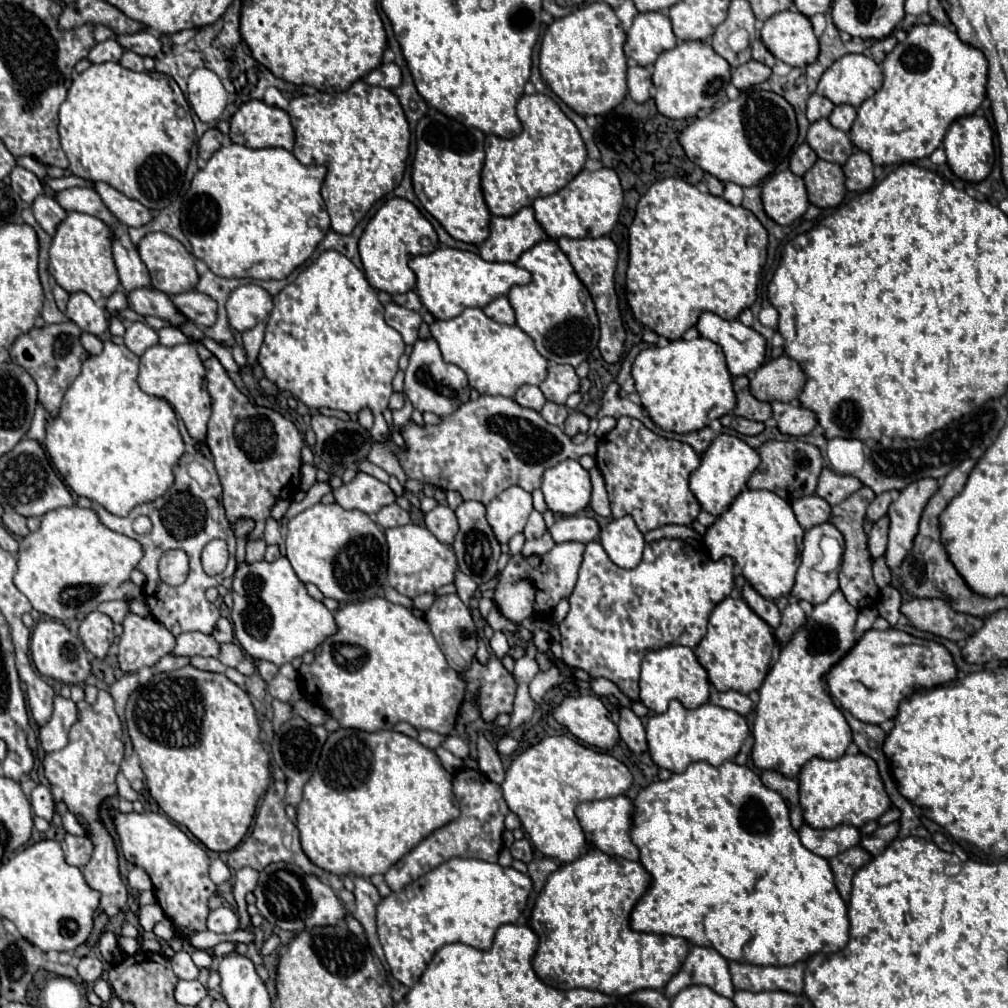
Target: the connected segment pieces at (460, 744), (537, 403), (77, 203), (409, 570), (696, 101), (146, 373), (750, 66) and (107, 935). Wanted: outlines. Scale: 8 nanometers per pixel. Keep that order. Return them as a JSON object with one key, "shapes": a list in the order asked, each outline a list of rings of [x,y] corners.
{"shapes":[[[[448,737],[448,739],[442,743],[442,747],[448,749],[452,755],[460,757],[462,761],[470,757],[470,747],[468,747],[468,743],[466,743],[464,739],[460,739],[460,737]]],[[[522,385],[522,387],[516,391],[514,401],[516,401],[518,405],[522,405],[522,407],[540,411],[542,405],[546,403],[546,397],[542,395],[542,391],[540,391],[536,385]]],[[[72,187],[72,189],[58,191],[54,197],[56,197],[58,205],[64,211],[86,213],[86,215],[98,217],[106,225],[114,225],[116,223],[116,217],[104,207],[100,195],[94,189],[88,189],[88,187]]],[[[402,525],[394,529],[386,529],[388,543],[388,583],[406,597],[416,597],[424,593],[434,593],[442,585],[454,581],[456,557],[452,549],[440,543],[426,527],[422,525]]],[[[680,41],[674,49],[660,53],[654,63],[652,83],[656,87],[658,113],[668,119],[688,119],[700,109],[710,109],[726,101],[726,87],[730,83],[730,65],[722,59],[708,41]]],[[[154,345],[140,357],[140,371],[138,371],[138,385],[144,393],[166,399],[180,419],[184,421],[188,433],[196,441],[206,439],[206,423],[210,417],[210,395],[206,391],[206,379],[204,379],[204,365],[198,357],[196,345]]],[[[748,61],[732,71],[732,85],[738,89],[748,89],[752,85],[758,85],[766,81],[772,75],[772,69],[758,63],[758,61]]],[[[104,931],[102,937],[100,937],[100,941],[98,941],[98,949],[100,949],[100,953],[102,953],[102,957],[106,961],[112,961],[112,953],[114,953],[116,945],[118,945],[116,943],[116,935],[112,931]]]]}

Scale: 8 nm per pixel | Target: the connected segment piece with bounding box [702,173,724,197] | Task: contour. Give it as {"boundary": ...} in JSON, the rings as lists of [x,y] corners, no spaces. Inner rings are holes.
{"boundary":[[[704,175],[704,179],[702,179],[702,183],[708,187],[708,191],[712,193],[712,195],[722,195],[722,191],[724,191],[724,183],[722,181],[718,181],[716,177],[712,177],[712,175]]]}

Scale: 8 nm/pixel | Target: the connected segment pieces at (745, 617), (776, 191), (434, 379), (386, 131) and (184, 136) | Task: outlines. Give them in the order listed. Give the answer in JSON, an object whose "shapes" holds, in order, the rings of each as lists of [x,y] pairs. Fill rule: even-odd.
{"shapes":[[[[726,597],[722,599],[708,619],[708,633],[696,645],[694,653],[698,663],[706,669],[708,681],[718,691],[738,691],[748,695],[756,691],[768,671],[768,663],[774,649],[772,627],[764,623],[744,601],[742,597]]],[[[785,170],[768,177],[762,187],[764,211],[778,225],[790,225],[800,219],[808,209],[808,197],[802,177]]],[[[430,335],[430,337],[418,339],[418,343],[414,343],[414,351],[410,355],[410,363],[406,369],[404,393],[410,399],[410,403],[414,405],[414,409],[420,413],[430,411],[436,415],[452,415],[462,403],[466,403],[470,399],[470,385],[468,385],[466,373],[460,367],[444,363],[440,347],[438,347],[436,339]]],[[[356,81],[342,93],[294,97],[286,113],[296,133],[294,157],[300,163],[324,165],[328,169],[320,193],[332,229],[342,235],[352,233],[366,211],[400,183],[406,169],[410,129],[398,97],[384,87],[370,87],[364,81]]],[[[118,63],[90,65],[84,73],[76,75],[66,101],[60,105],[58,131],[70,161],[68,169],[76,177],[104,181],[154,211],[168,207],[178,197],[190,159],[188,151],[194,143],[194,121],[192,109],[174,79],[166,79],[162,73],[136,73]]]]}

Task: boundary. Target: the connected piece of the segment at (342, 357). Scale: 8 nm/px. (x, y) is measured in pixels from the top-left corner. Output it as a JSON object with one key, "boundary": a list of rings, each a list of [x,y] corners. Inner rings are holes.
{"boundary":[[[324,251],[294,279],[294,283],[286,285],[274,297],[274,309],[266,321],[258,363],[266,379],[276,383],[280,391],[290,391],[310,409],[328,407],[346,413],[370,409],[374,415],[371,438],[373,442],[379,442],[388,439],[388,423],[384,421],[383,413],[392,395],[392,379],[398,371],[398,359],[404,353],[404,347],[406,343],[402,341],[400,333],[386,325],[378,291],[370,287],[364,273],[342,253]]]}

